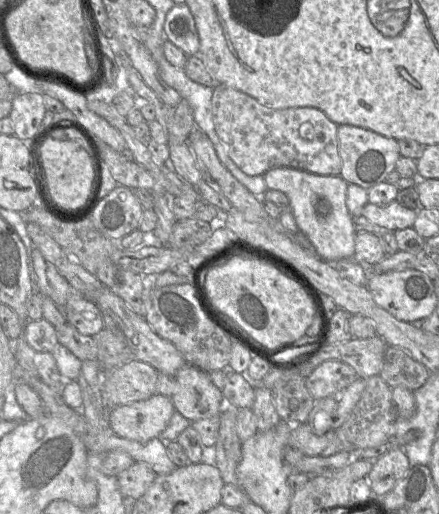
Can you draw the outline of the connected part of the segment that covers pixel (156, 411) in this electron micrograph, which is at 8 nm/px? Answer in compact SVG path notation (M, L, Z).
M162 394L108 409L108 426L117 436L145 442L161 438L175 408L171 398Z

